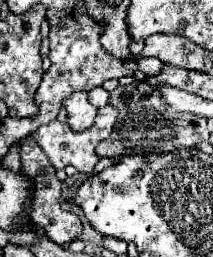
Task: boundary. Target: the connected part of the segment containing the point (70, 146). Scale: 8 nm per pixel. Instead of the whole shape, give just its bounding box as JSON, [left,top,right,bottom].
[28,105,118,175]

